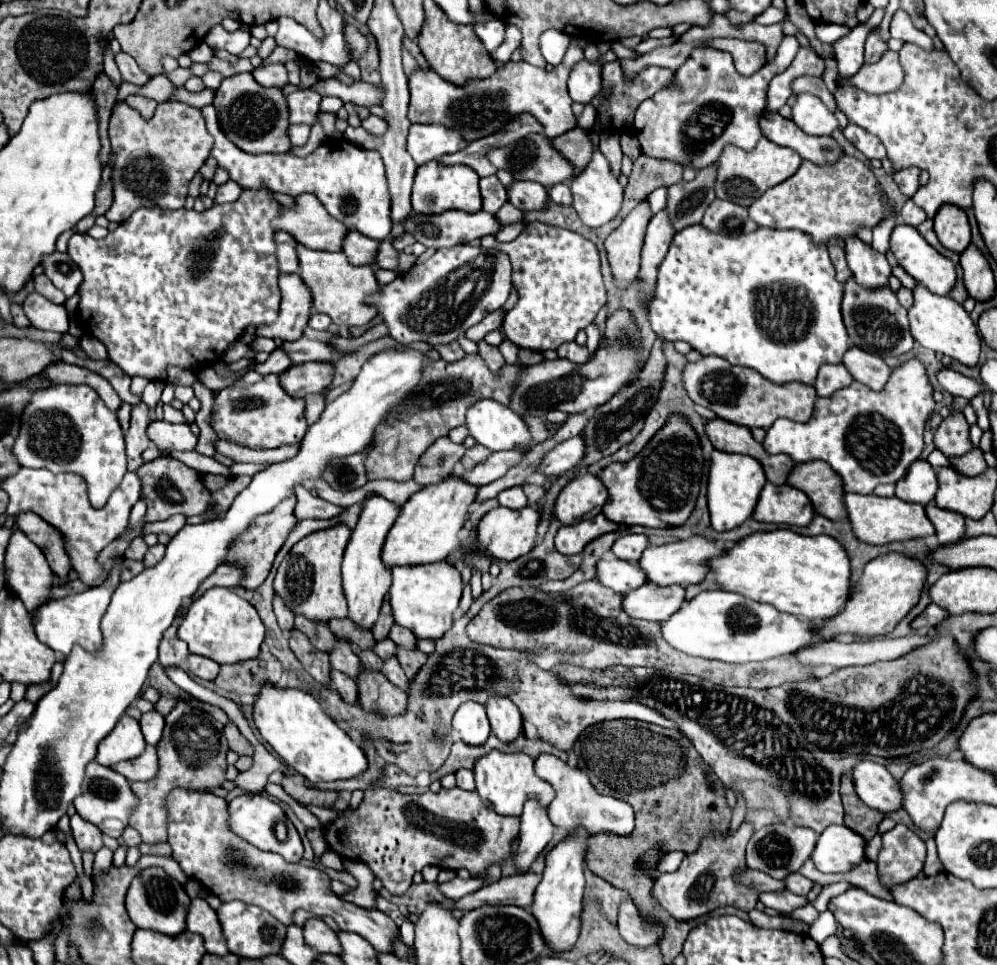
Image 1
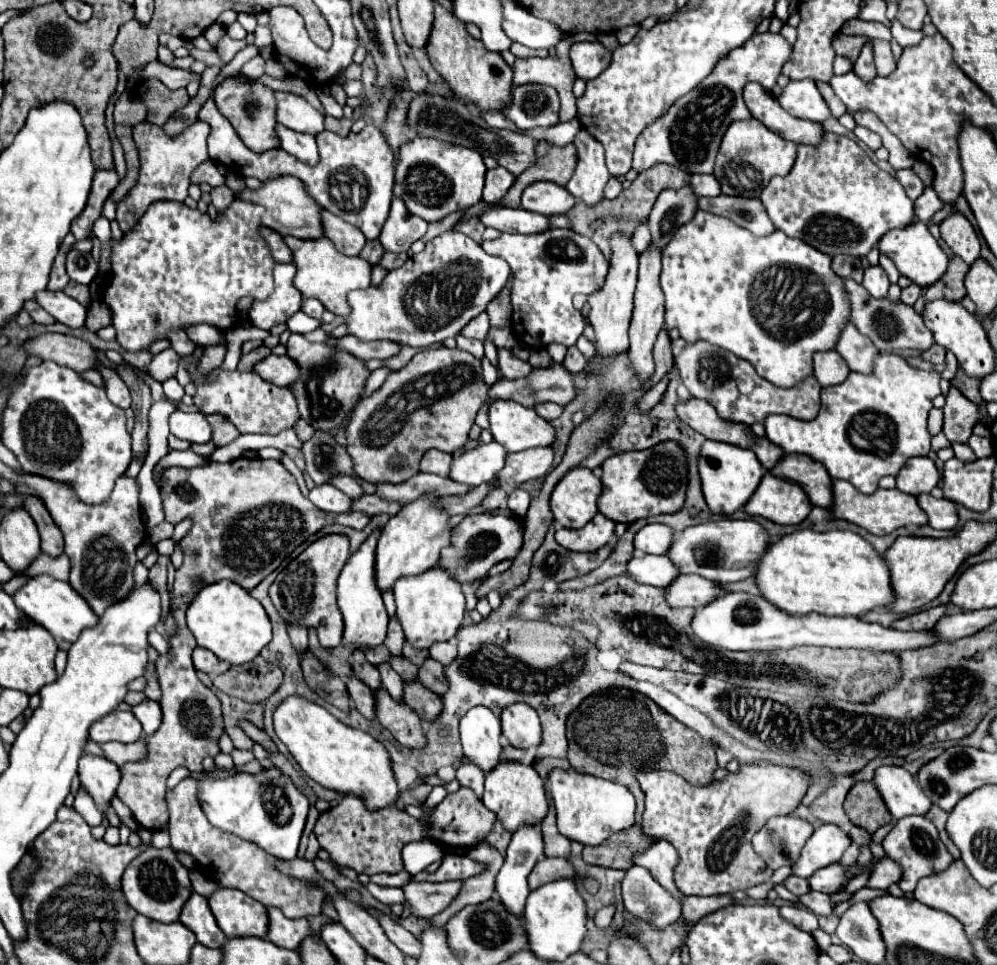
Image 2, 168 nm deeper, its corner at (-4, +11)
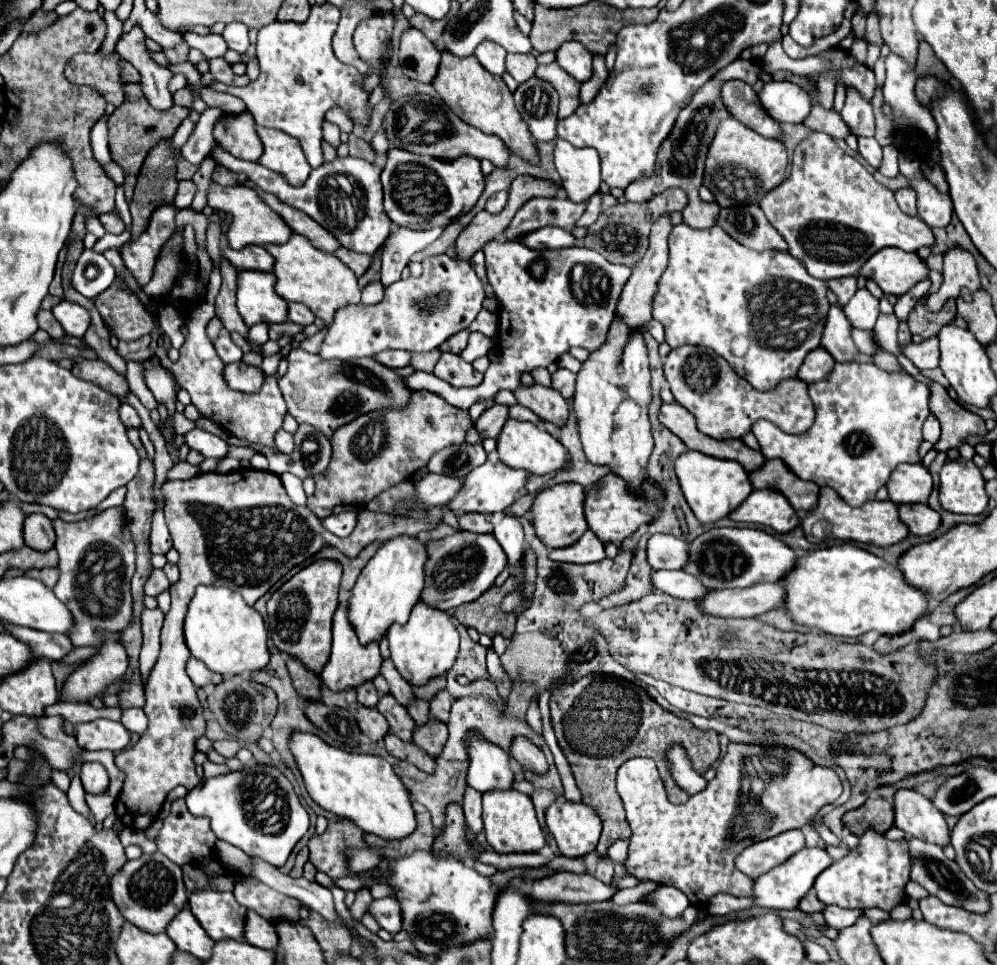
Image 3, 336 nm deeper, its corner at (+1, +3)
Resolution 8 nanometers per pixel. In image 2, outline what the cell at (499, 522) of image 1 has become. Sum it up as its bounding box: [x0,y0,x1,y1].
[440,507,524,583]

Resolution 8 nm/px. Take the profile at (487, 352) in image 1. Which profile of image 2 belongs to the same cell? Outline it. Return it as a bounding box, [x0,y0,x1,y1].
[498,349,532,379]

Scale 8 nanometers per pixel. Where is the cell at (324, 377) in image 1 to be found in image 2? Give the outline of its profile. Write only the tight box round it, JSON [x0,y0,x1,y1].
[254,355,300,387]

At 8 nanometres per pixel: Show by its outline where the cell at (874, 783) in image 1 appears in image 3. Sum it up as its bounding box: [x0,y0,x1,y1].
[895,789,951,845]

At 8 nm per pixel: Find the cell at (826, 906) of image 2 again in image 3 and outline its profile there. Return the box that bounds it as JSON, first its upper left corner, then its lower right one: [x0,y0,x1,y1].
[823,905,863,929]

